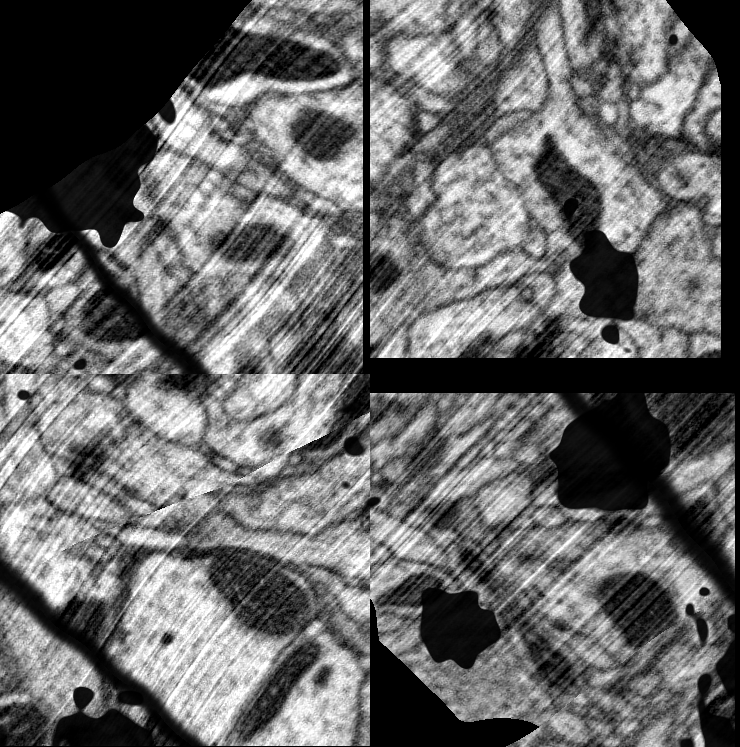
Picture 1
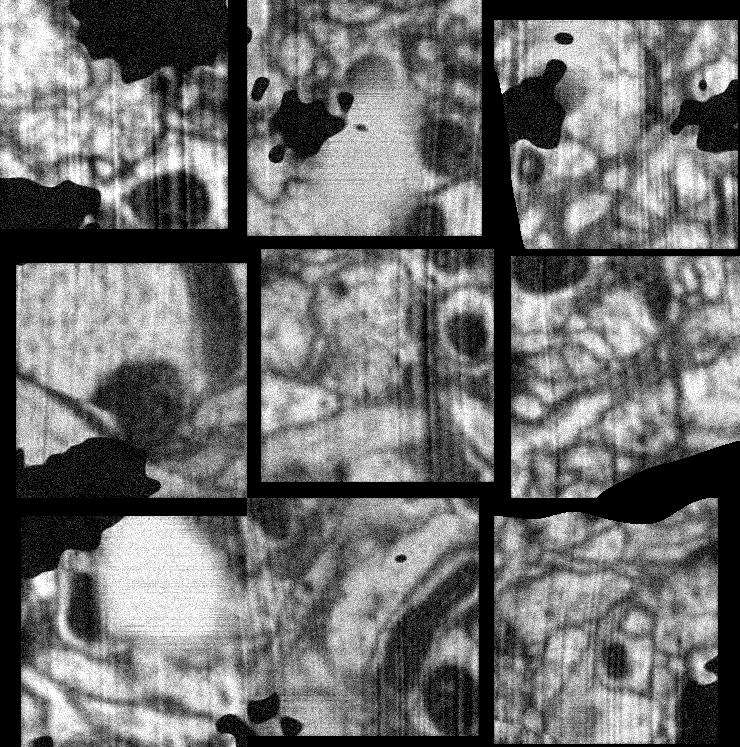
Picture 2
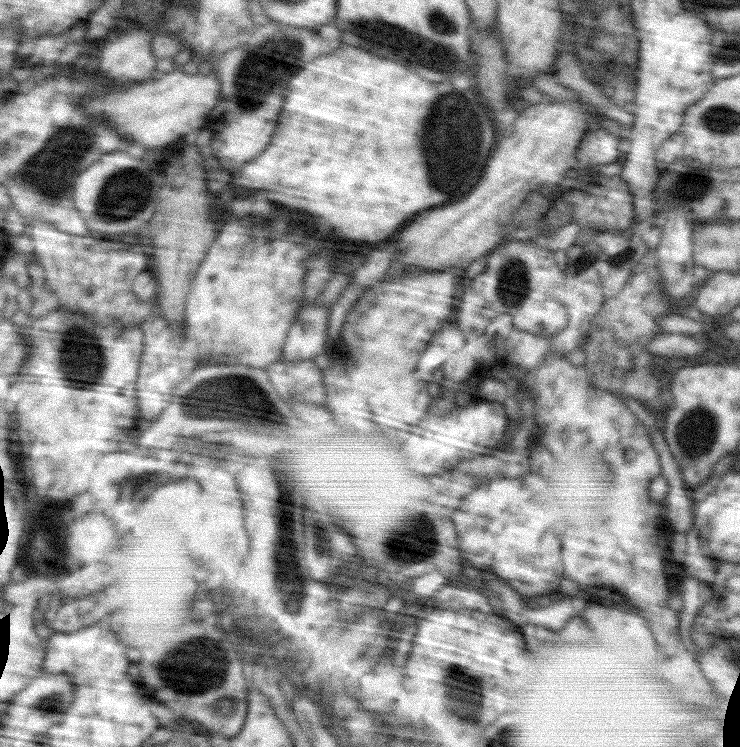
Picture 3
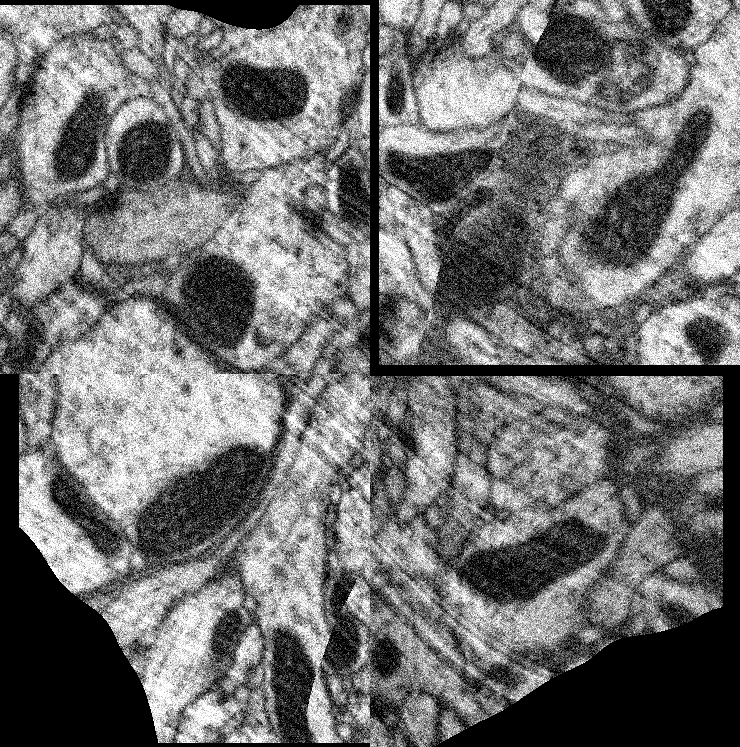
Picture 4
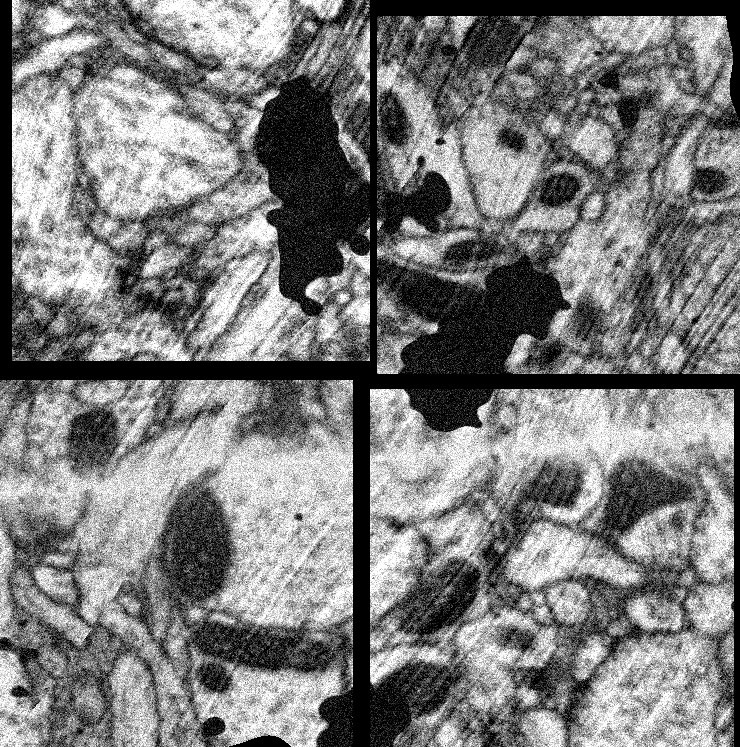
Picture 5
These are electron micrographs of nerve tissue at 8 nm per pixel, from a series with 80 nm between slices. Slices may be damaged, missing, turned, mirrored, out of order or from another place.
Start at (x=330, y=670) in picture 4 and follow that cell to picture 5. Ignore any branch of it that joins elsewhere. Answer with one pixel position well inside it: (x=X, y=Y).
(x=6, y=457)

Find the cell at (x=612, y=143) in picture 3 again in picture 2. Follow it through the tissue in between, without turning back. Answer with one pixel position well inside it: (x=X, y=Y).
(x=710, y=264)

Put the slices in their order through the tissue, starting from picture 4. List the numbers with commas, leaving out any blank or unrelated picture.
4, 1, 3, 5, 2

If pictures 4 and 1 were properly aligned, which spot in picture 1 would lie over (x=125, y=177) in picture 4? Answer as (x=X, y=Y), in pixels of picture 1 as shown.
(x=46, y=740)

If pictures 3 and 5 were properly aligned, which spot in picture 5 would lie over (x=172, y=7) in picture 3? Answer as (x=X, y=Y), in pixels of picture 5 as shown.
(x=533, y=661)

